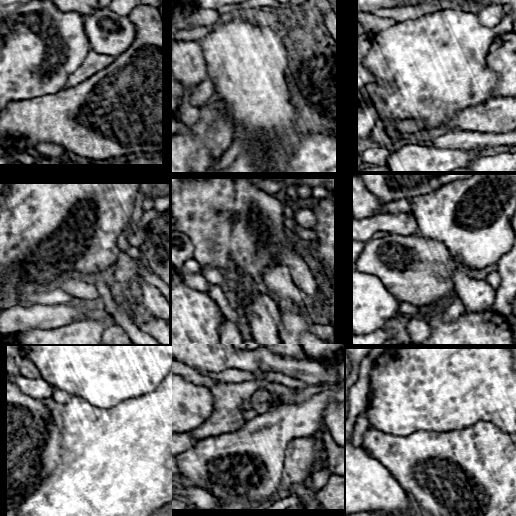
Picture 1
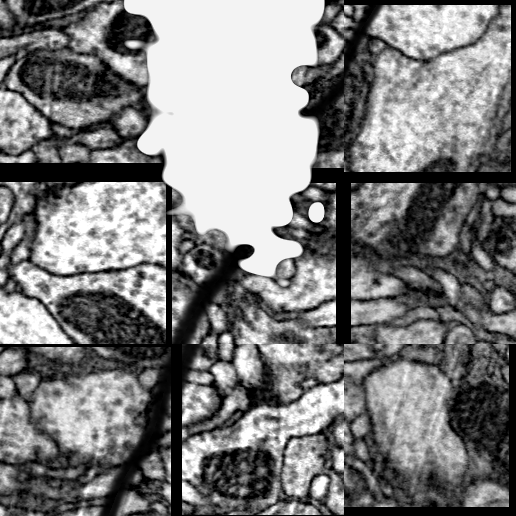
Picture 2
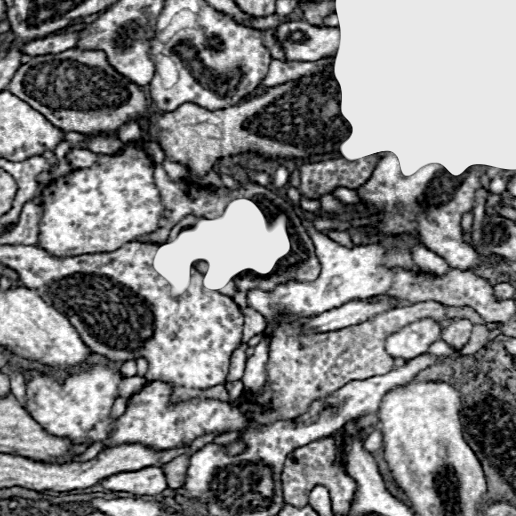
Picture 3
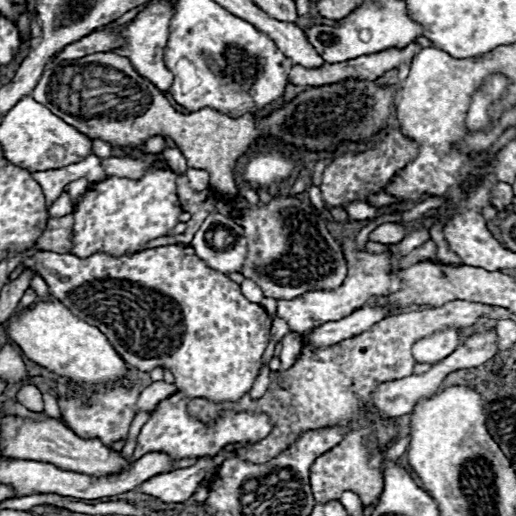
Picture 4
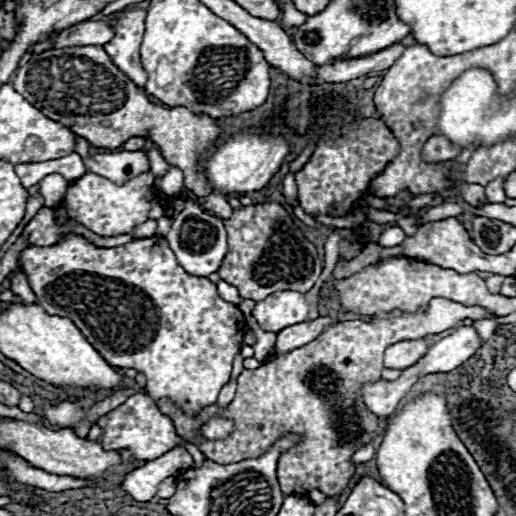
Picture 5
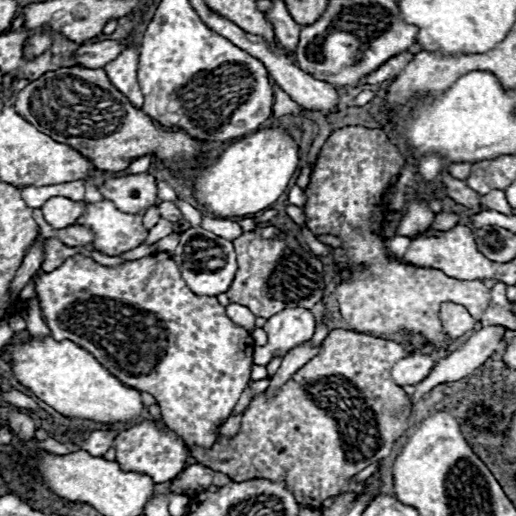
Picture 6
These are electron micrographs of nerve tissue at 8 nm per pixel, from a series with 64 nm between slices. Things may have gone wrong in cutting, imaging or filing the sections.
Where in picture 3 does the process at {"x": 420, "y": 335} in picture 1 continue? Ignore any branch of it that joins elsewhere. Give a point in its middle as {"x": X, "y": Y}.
{"x": 79, "y": 159}

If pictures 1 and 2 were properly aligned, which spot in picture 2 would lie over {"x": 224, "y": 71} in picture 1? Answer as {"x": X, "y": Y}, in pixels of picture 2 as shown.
{"x": 388, "y": 401}

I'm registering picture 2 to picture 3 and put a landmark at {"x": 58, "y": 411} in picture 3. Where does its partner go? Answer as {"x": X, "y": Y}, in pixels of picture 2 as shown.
{"x": 73, "y": 422}

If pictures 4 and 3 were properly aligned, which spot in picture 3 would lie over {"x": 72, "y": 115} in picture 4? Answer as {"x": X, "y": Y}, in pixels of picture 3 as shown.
{"x": 50, "y": 108}

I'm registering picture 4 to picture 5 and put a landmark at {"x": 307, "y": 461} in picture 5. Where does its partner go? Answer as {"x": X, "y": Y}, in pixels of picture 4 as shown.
{"x": 337, "y": 463}

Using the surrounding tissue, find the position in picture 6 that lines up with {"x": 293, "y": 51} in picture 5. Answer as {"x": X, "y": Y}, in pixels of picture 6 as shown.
{"x": 292, "y": 65}

